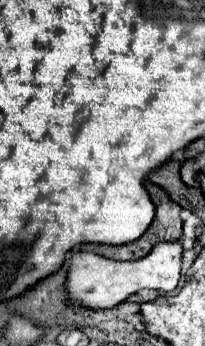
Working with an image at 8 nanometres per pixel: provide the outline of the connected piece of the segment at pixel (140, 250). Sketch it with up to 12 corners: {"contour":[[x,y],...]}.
{"contour":[[146,182],[156,218],[122,246],[82,244],[110,260],[140,260],[158,242],[182,236],[180,206],[160,186]]}

